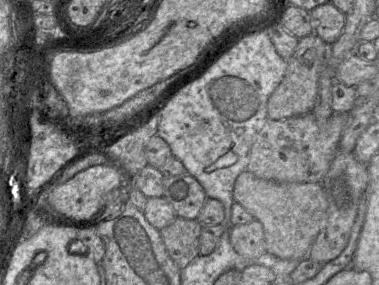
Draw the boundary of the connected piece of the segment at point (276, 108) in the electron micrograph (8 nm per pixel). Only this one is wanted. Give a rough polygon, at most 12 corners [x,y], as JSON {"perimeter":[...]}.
{"perimeter":[[315,33],[299,39],[268,118],[312,112],[329,46]]}

